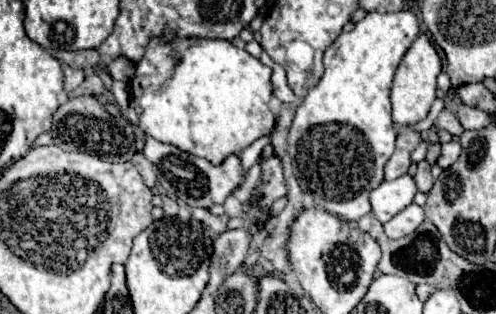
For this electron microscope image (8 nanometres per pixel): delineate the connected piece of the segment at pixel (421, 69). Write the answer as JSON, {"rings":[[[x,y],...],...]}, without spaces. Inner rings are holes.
{"rings":[[[420,34],[416,38],[416,42],[404,54],[404,58],[394,74],[390,100],[392,100],[392,120],[398,126],[416,124],[426,118],[432,102],[436,100],[436,78],[438,78],[440,70],[442,70],[442,60],[440,60],[436,48],[432,46],[432,42],[428,40],[426,34]]]}

